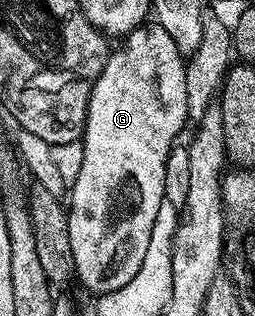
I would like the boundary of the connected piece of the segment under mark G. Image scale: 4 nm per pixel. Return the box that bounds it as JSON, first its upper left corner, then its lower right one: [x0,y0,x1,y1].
[67,23,189,295]

